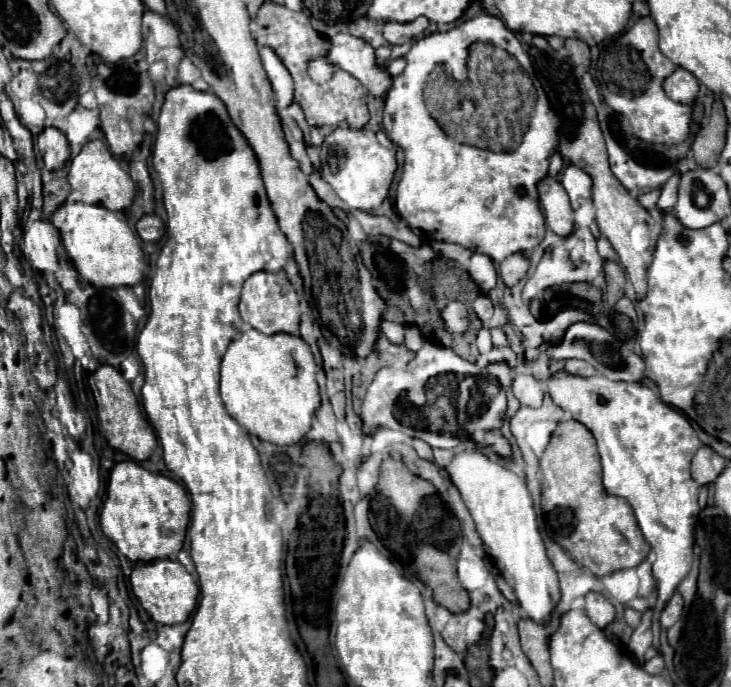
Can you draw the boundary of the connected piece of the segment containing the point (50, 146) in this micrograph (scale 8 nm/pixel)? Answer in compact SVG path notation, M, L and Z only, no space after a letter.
M44 128L36 140L36 146L48 170L56 170L70 160L68 140L58 128Z

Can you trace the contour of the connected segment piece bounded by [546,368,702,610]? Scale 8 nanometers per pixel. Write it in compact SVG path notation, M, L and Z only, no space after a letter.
M558 368L552 372L552 376L546 378L546 388L550 400L562 408L570 418L584 424L598 446L600 462L602 462L602 484L608 494L624 498L636 516L636 522L648 540L652 552L656 554L656 560L652 562L652 574L656 578L656 606L662 610L670 596L676 592L678 584L688 576L690 566L694 562L694 522L698 520L700 508L698 508L698 484L690 478L690 462L694 458L694 452L702 446L696 438L694 430L690 428L688 420L674 410L672 406L666 406L650 388L644 388L640 384L628 384L628 382L612 382L602 374L594 376L574 376L566 372L564 368Z

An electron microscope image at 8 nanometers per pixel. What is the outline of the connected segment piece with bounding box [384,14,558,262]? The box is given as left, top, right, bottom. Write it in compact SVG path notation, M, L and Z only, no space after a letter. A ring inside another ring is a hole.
M480 14L478 18L466 22L466 26L462 26L458 30L438 32L438 34L432 34L428 38L422 38L404 56L406 68L400 76L392 78L392 86L390 86L394 90L394 96L396 96L396 88L402 90L404 104L406 104L404 110L406 110L408 116L404 118L404 122L398 122L398 116L396 116L398 108L394 108L394 106L388 108L388 102L386 102L384 104L384 130L404 150L404 168L402 168L402 176L400 176L398 192L396 192L396 202L394 202L398 214L402 218L406 218L408 214L418 214L420 216L418 226L430 238L436 238L436 242L444 240L444 242L450 242L450 244L458 244L458 246L464 246L472 252L488 254L494 262L502 262L504 258L512 256L514 252L532 252L544 238L546 226L544 226L544 216L542 216L542 210L540 210L540 204L538 204L538 184L546 178L548 160L556 152L556 146L558 146L558 138L556 138L558 120L556 120L556 116L552 116L548 100L536 100L534 116L528 124L528 130L524 132L520 144L514 150L506 152L506 154L504 152L488 152L488 150L482 150L482 148L468 144L458 144L458 142L450 140L438 128L438 124L430 118L430 114L426 112L426 106L424 106L424 100L422 100L422 88L426 84L428 74L436 66L446 66L450 72L454 72L456 80L464 80L466 78L468 52L470 52L474 42L488 42L494 48L506 50L514 58L528 58L522 52L520 42L504 26L504 22L500 18L492 18L492 16L486 16L486 14ZM518 188L526 188L526 196L518 196Z

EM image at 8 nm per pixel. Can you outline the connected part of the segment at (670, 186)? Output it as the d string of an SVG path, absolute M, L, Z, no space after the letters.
M672 174L666 184L662 186L662 194L660 194L660 200L656 204L658 210L662 212L672 212L674 206L676 206L676 190L678 190L678 182L680 182L680 174Z

